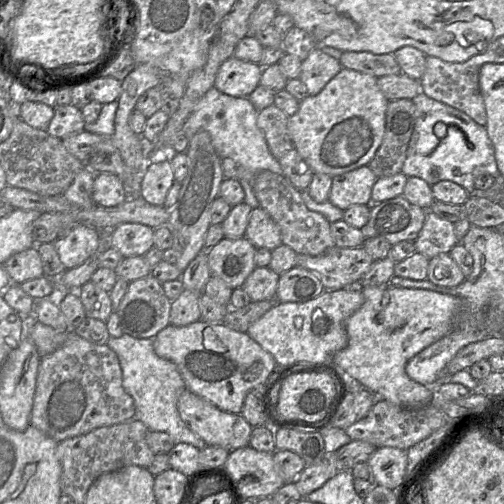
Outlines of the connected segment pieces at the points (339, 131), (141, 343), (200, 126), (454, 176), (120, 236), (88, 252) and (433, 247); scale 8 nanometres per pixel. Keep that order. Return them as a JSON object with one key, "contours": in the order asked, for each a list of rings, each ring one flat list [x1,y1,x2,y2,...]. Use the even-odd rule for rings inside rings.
{"contours":[[[342,67,320,93,300,101,298,111,289,116,287,126,296,150,311,171,334,177,368,165,373,159,385,134,388,103,378,87,377,78]],[[123,333,119,338,110,337,106,344,119,359,123,387,135,403,134,419,143,422,148,431,167,433,176,444,191,444,199,450,205,448,205,441,185,425,178,412,177,403,186,389,185,382,174,363,155,353,153,339,139,339]],[[258,85,248,97,234,97,222,93,216,87,209,89,183,127,183,132,189,140,200,130,210,134,212,146,217,155,222,158,231,158,248,172,269,170,284,175,278,160,269,150,263,132,257,126,258,112,274,104,274,95,270,89]],[[422,91,412,101,415,105,415,123,401,171,404,175,421,178,430,186,443,180,452,181,470,195,475,189,474,181,480,174,500,176,485,126,476,123,464,112,428,97],[437,122,448,125,447,134,442,139,433,131]],[[122,223,111,230,111,247,125,258,144,256,154,247,154,230,140,223]],[[80,223,53,244,67,270,82,265,98,248,100,231]],[[427,211,423,227,415,239,415,251,429,260,441,253,449,253,458,243,454,223]]]}

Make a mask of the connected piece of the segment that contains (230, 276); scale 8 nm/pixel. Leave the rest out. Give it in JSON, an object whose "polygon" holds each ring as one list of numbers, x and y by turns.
{"polygon":[[245,236,238,239,224,237,215,246,207,250,211,275,221,278,232,289,241,287,256,268,255,252,256,247]]}

